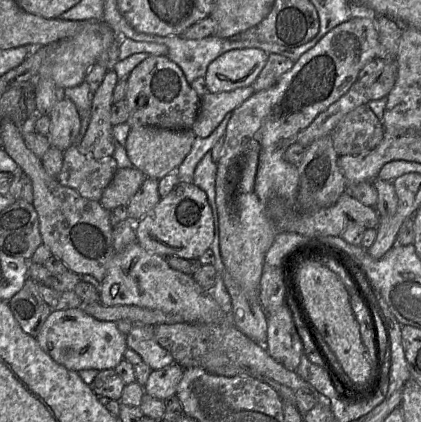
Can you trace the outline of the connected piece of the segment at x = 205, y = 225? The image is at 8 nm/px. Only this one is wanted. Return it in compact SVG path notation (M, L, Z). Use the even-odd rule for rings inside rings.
M179 183L141 220L135 223L137 243L162 257L199 259L214 238L213 215L206 193L193 183Z

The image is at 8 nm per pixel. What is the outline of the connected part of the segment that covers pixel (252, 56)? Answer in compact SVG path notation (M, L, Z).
M258 48L227 51L207 67L205 83L209 93L228 92L251 86L264 68L268 53Z

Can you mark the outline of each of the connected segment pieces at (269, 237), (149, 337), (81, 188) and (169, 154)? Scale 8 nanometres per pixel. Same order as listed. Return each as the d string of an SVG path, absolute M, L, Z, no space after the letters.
M359 13L357 15L355 15L354 17L352 17L351 19L337 25L336 27L334 27L333 29L331 29L327 34L325 34L320 40L319 42L312 47L311 49L309 49L308 51L306 51L304 54L301 55L301 57L294 62L293 67L288 70L287 72L285 72L276 82L275 85L273 85L272 87L270 87L269 89L263 90L263 91L259 91L259 92L255 92L253 93L246 101L244 101L239 107L237 107L233 112L232 112L232 116L227 124L226 130L225 130L225 135L223 136L224 139L224 143L223 143L223 147L221 150L221 155L220 155L220 159L217 163L217 174L216 174L216 184L215 184L215 202L216 202L216 207L217 207L217 213L218 213L218 225L219 225L219 248L220 248L220 254L221 254L221 259L222 259L222 263L225 267L225 271L227 272L227 274L229 274L229 276L231 276L238 284L239 286L245 291L245 292L254 292L254 291L258 291L258 296L259 296L259 284L260 284L260 280L261 280L261 276L262 276L262 272L263 272L263 267L264 267L264 259L265 259L265 255L267 253L267 251L269 250L269 248L271 247L271 245L273 244L273 241L276 237L276 235L278 235L281 232L286 232L286 231L281 231L275 221L272 219L269 209L268 209L268 203L269 200L271 199L271 197L280 197L282 199L297 199L297 194L298 194L298 188L299 188L299 176L298 176L298 170L297 170L297 166L288 163L287 161L285 161L284 159L284 153L286 151L286 149L294 143L297 143L297 138L298 135L301 131L303 131L306 127L308 127L308 125L323 111L325 111L332 103L334 103L335 101L337 101L341 96L343 96L349 89L350 87L356 82L356 80L358 79L358 73L359 71L362 69L362 67L368 63L369 61L375 59L378 57L378 32L376 29L376 24L375 24L375 20L374 17L371 14L367 14L367 13Z
M134 324L126 340L128 348L137 352L152 370L174 363L171 353L157 342L152 325Z
M73 145L64 151L63 165L56 180L84 198L100 201L117 169L113 156L95 159L79 145Z
M142 126L130 129L125 148L134 168L148 178L160 180L166 175L176 173L190 152L194 140L195 134L192 130L175 131Z

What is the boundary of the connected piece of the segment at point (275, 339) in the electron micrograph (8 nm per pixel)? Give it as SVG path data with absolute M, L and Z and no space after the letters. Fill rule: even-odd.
M284 304L269 313L267 324L266 350L285 368L296 371L304 350L289 306Z

